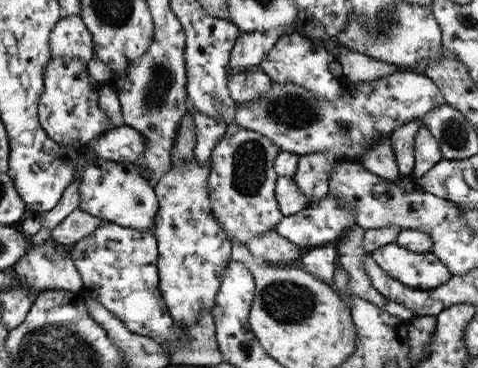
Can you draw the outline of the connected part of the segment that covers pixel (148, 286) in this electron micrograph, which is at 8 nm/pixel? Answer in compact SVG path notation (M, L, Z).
M107 222L99 226L93 233L86 235L82 240L76 241L69 247L77 271L82 277L81 293L102 301L115 316L118 316L127 328L137 335L144 335L151 339L158 339L164 345L178 345L184 331L176 325L170 314L166 301L163 300L160 285L158 259L160 257L157 236L151 231L139 231L122 224Z

